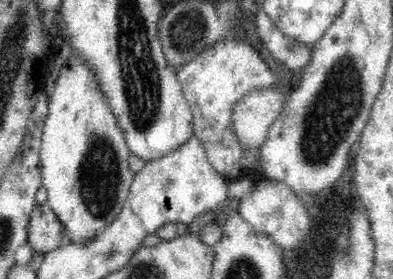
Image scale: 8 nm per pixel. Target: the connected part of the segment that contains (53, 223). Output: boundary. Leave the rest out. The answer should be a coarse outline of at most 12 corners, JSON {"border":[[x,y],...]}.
{"border":[[47,202],[30,216],[27,242],[47,254],[65,241],[64,226]]}

